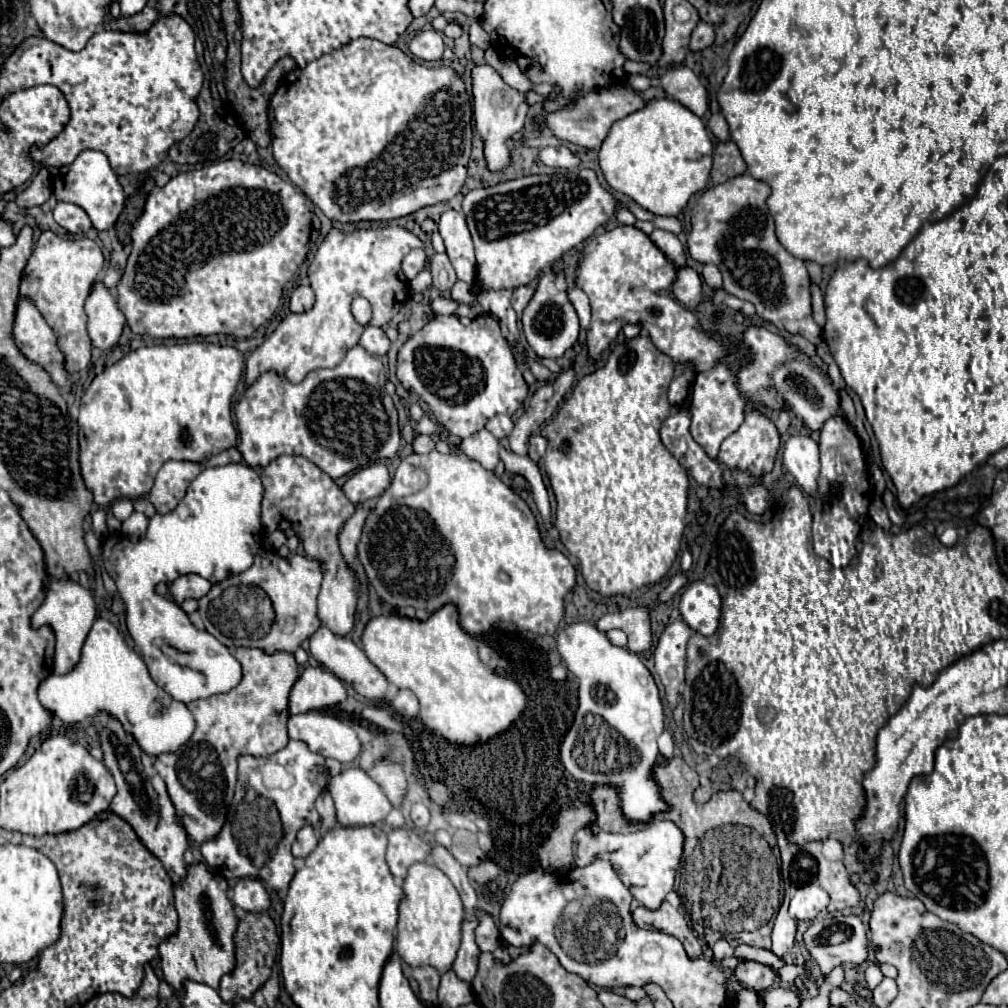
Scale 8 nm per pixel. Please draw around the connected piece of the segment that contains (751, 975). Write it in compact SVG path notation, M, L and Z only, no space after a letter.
M741 962L735 968L735 978L747 988L755 992L763 992L773 986L777 974L773 972L771 966L765 966L761 962Z

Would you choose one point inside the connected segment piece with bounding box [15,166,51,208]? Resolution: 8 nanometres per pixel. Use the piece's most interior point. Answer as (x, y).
(38, 192)

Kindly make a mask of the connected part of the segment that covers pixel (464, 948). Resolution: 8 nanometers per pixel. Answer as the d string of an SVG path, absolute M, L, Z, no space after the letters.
M469 914L463 920L463 926L461 926L461 948L459 948L457 958L453 962L453 970L465 982L471 982L475 978L477 962L479 962L479 954L481 954L479 946L475 942L475 928L477 928L475 914Z

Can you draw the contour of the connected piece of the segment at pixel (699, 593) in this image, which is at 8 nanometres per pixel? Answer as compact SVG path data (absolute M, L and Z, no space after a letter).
M701 580L693 582L681 596L679 612L691 630L711 636L719 626L721 596L715 586L709 586Z

